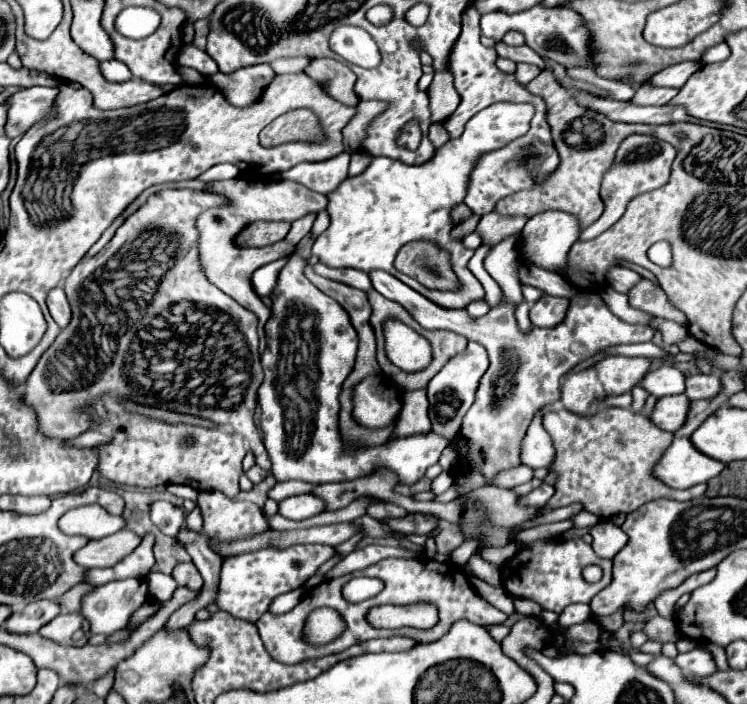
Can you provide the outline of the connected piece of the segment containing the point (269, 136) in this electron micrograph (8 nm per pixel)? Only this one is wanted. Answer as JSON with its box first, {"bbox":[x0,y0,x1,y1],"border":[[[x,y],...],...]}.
{"bbox":[260,109,322,147],"border":[[[292,109],[276,117],[260,131],[260,143],[264,147],[280,145],[286,141],[320,141],[322,131],[318,119],[310,109]]]}

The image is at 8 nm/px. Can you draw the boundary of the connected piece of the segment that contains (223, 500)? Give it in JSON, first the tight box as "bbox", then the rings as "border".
{"bbox":[198,491,268,541],"border":[[[202,491],[198,495],[198,507],[204,519],[204,533],[212,539],[232,541],[268,529],[260,507],[250,501],[234,501],[220,491]]]}

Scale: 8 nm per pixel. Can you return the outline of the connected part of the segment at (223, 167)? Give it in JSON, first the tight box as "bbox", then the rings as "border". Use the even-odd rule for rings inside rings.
{"bbox":[198,163,238,183],"border":[[[220,163],[220,165],[214,165],[214,167],[210,167],[208,171],[204,171],[200,177],[198,177],[198,181],[204,181],[204,183],[208,183],[208,181],[222,181],[222,179],[232,179],[232,177],[238,177],[238,167],[236,165],[232,165],[232,163]]]}

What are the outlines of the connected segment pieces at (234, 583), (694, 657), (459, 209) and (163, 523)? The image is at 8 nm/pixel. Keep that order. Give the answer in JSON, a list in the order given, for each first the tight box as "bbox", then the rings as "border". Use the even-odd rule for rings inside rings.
[{"bbox":[216,545,334,623],"border":[[[292,545],[284,551],[262,549],[240,557],[228,557],[222,563],[222,573],[218,583],[220,597],[216,605],[222,611],[228,611],[230,615],[242,621],[256,623],[268,611],[268,605],[272,603],[274,597],[300,587],[332,555],[334,555],[334,547],[330,545]]]},{"bbox":[676,649,716,677],"border":[[[692,649],[688,653],[680,653],[676,659],[676,665],[688,673],[688,675],[698,675],[698,677],[706,677],[708,673],[716,671],[716,663],[710,657],[710,653],[702,651],[702,649]]]},{"bbox":[450,203,472,225],"border":[[[464,203],[452,207],[452,213],[450,213],[450,217],[452,217],[452,225],[460,225],[460,223],[466,221],[470,215],[472,215],[472,211],[470,211]]]},{"bbox":[150,501,184,537],"border":[[[156,501],[152,505],[150,517],[152,517],[154,525],[168,537],[176,537],[184,525],[184,511],[166,501]]]}]

